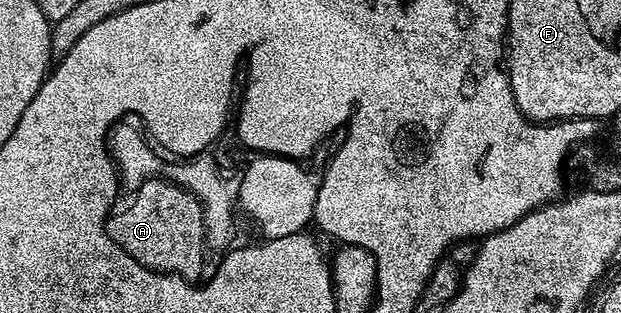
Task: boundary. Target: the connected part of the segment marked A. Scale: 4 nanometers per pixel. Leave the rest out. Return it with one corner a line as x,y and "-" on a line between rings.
148,183
116,219
108,220
112,222
108,236
139,263
152,263
152,267
196,267
196,263
200,263
200,206
184,187
176,191
176,187
164,187
164,183

